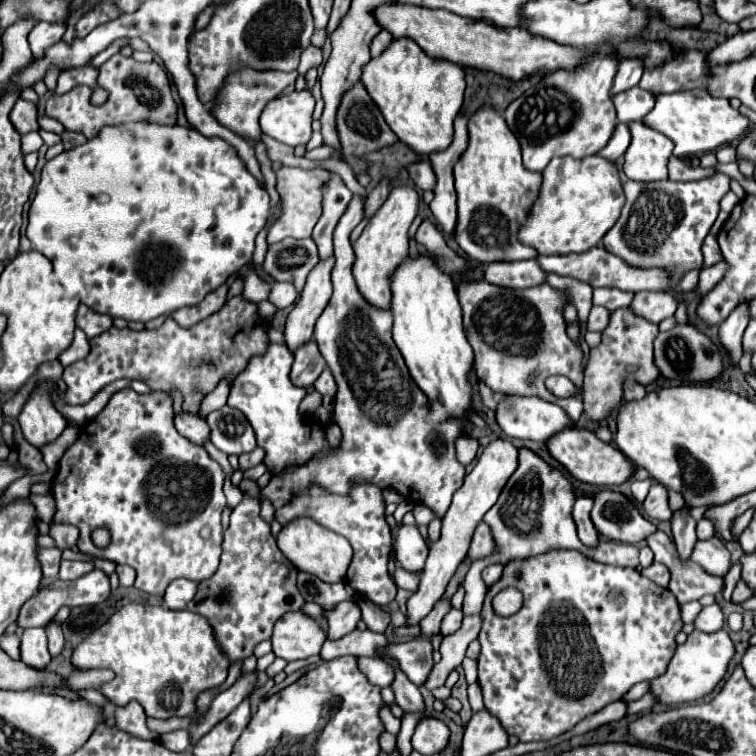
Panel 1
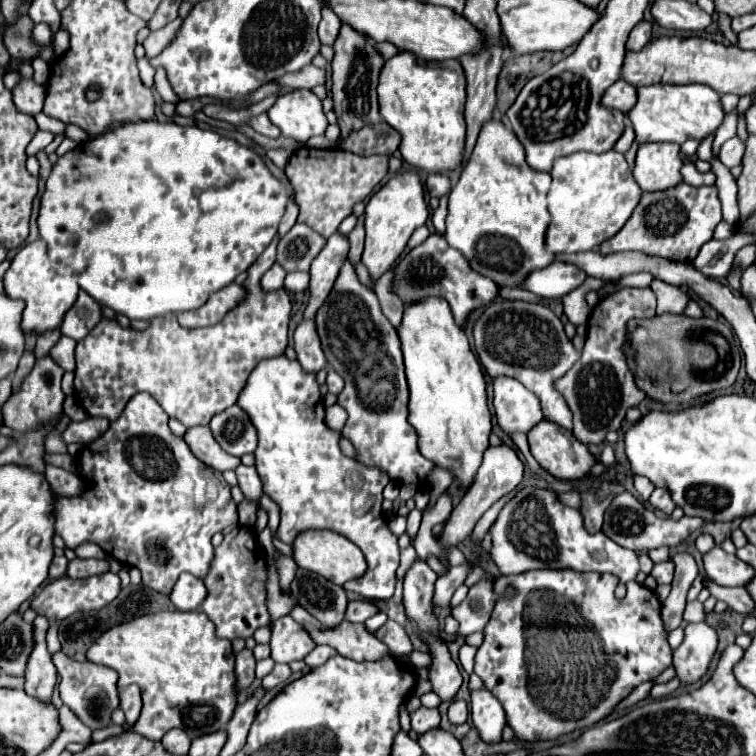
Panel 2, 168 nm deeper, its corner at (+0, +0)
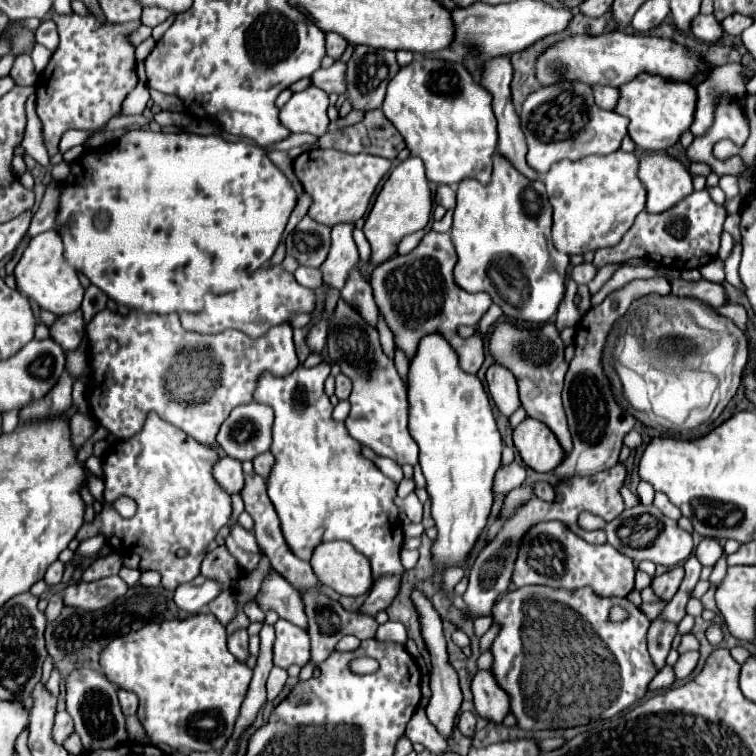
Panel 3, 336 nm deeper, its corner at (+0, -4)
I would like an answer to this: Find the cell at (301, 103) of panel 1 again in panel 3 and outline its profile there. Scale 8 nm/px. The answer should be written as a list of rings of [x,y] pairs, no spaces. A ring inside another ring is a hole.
[[[309,86],[303,92],[295,92],[291,100],[281,108],[281,122],[291,132],[309,132],[323,136],[329,126],[327,118],[329,96],[321,88]]]

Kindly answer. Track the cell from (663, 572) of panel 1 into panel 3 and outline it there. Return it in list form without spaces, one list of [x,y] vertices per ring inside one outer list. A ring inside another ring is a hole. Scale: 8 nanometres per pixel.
[[[679,564],[679,566],[667,570],[665,574],[661,574],[659,578],[655,578],[653,584],[651,584],[651,588],[653,588],[653,592],[655,592],[659,598],[671,600],[671,598],[675,596],[675,592],[679,590],[681,580],[683,580],[683,566]]]

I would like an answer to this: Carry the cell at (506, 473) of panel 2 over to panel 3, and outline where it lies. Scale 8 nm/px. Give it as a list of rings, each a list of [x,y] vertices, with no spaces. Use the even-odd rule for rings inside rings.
[[[511,462],[511,464],[501,466],[497,470],[493,490],[499,492],[499,494],[507,494],[513,488],[519,488],[523,484],[523,480],[525,480],[525,466],[517,464],[517,462]]]

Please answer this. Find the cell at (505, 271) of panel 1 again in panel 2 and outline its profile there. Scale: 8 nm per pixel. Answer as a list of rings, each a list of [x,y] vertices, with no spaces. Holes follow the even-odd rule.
[[[553,262],[547,268],[529,272],[521,288],[543,298],[561,298],[573,288],[577,288],[585,278],[587,274],[579,268],[563,262]]]

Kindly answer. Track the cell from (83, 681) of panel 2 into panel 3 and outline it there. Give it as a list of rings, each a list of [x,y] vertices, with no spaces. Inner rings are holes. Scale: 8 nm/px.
[[[75,670],[67,678],[67,712],[73,716],[75,732],[81,736],[85,750],[117,748],[127,740],[125,716],[117,700],[117,688],[95,670]]]

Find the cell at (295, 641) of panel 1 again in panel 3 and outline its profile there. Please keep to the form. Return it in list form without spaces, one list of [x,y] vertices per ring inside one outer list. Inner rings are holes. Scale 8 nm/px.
[[[277,620],[275,634],[275,666],[287,670],[291,664],[305,666],[309,662],[309,636],[305,628],[299,628],[287,620]]]

